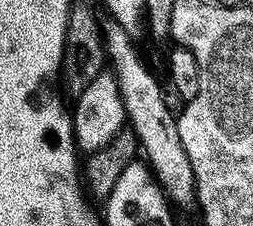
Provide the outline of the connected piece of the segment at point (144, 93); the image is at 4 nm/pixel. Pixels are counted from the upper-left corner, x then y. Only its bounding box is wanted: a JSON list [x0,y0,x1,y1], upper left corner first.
[105,22,196,205]

